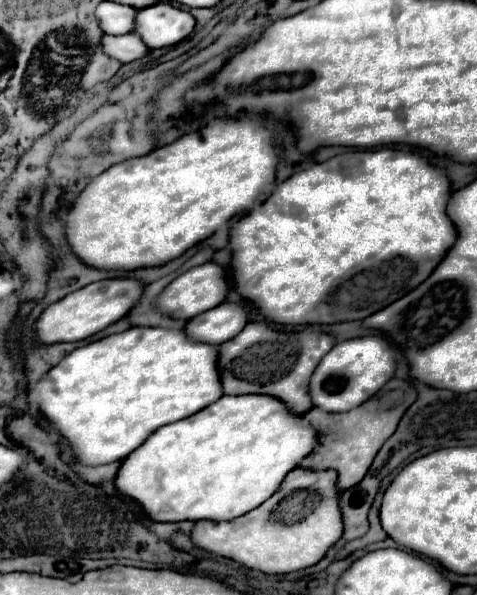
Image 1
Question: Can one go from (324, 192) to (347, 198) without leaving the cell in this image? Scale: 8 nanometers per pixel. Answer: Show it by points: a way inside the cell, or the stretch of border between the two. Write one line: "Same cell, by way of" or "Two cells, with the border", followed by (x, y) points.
Same cell, by way of (335, 193)

